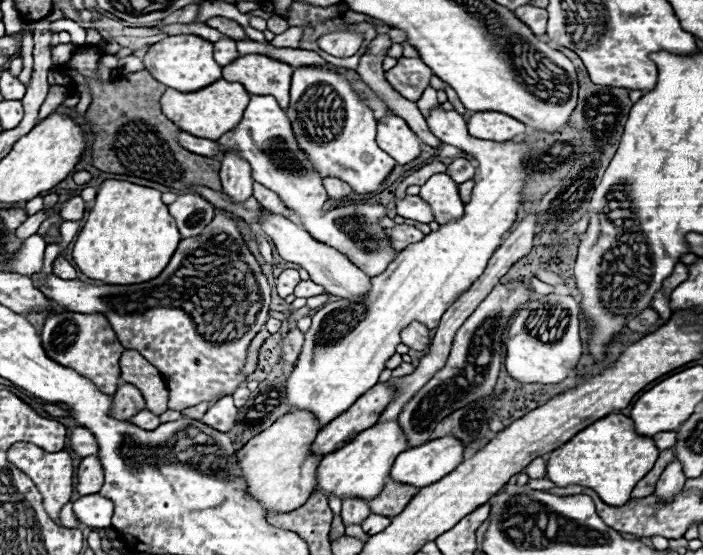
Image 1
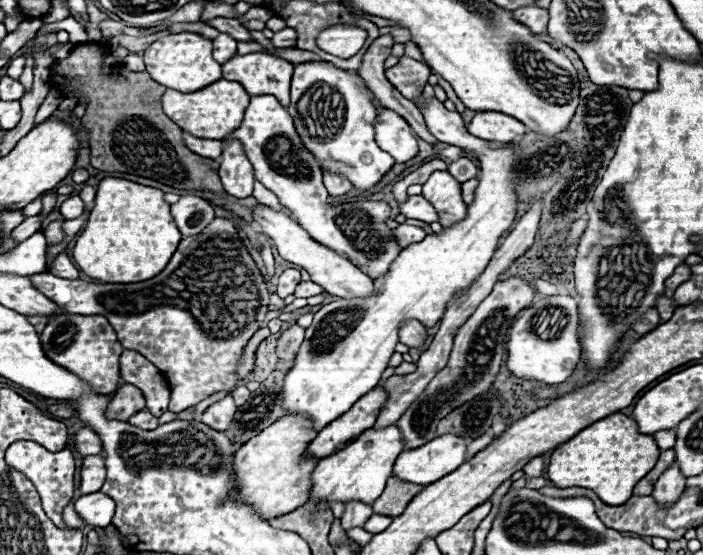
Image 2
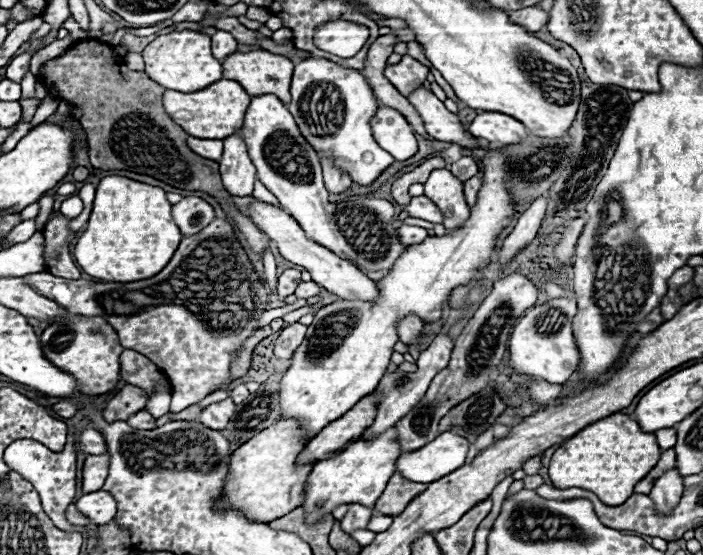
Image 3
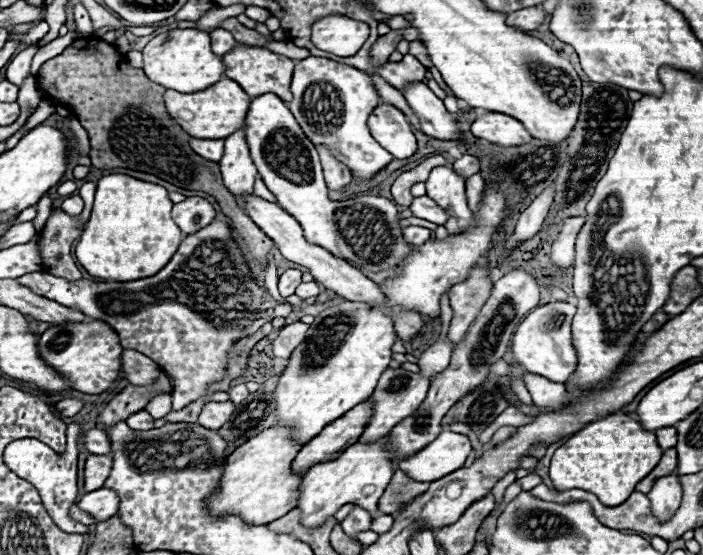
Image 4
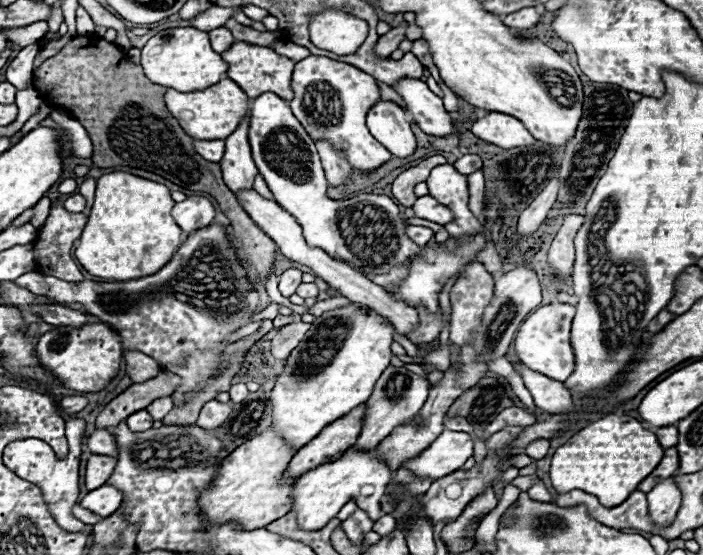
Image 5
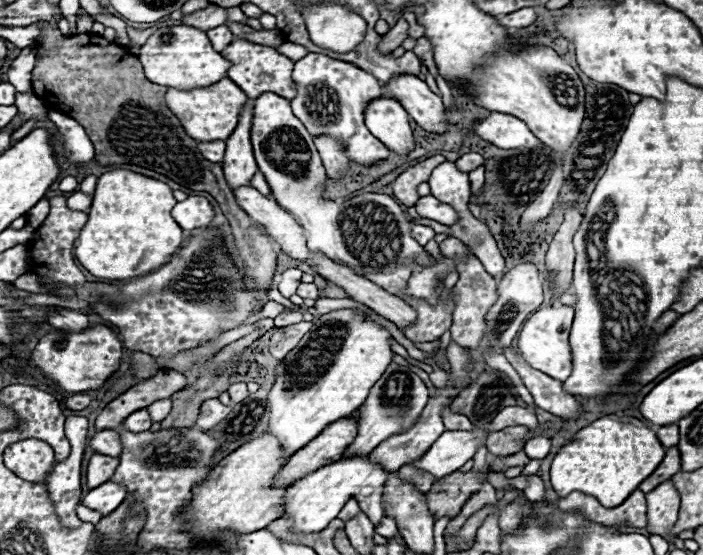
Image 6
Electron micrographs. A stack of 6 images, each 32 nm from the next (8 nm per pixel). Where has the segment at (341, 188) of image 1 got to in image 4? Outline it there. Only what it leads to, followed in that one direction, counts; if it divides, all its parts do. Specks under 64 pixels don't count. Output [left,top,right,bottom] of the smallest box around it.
[318,146,352,190]

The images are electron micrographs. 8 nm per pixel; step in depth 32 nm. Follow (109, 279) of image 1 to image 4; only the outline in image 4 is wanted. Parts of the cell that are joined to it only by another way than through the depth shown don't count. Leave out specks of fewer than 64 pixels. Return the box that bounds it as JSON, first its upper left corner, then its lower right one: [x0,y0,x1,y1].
[74,174,182,282]

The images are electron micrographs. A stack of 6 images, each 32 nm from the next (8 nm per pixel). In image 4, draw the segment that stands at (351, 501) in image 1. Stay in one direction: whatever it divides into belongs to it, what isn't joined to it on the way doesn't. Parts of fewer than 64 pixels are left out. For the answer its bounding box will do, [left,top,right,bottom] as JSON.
[340,506,372,538]

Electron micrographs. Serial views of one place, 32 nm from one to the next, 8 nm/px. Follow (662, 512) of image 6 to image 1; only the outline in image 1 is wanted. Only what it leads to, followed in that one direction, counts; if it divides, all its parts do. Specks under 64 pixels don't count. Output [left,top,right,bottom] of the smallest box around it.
[654,458,686,502]

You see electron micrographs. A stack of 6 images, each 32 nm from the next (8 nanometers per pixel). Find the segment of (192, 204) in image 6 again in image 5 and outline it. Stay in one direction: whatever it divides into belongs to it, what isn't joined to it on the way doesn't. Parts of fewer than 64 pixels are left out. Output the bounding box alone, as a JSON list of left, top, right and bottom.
[172,196,214,234]

